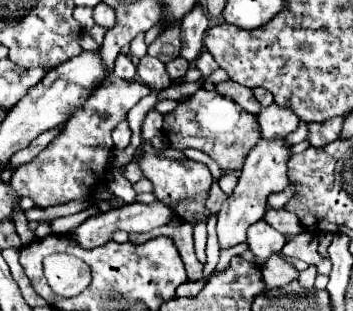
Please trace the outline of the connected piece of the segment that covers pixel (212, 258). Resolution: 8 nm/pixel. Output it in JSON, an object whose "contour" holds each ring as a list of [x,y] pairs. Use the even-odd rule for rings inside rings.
{"contour":[[[212,215],[207,220],[207,244],[206,244],[206,255],[207,263],[204,265],[203,276],[209,277],[212,272],[215,270],[216,265],[220,256],[220,247],[218,244],[218,238],[216,233],[216,223],[217,215]]]}

